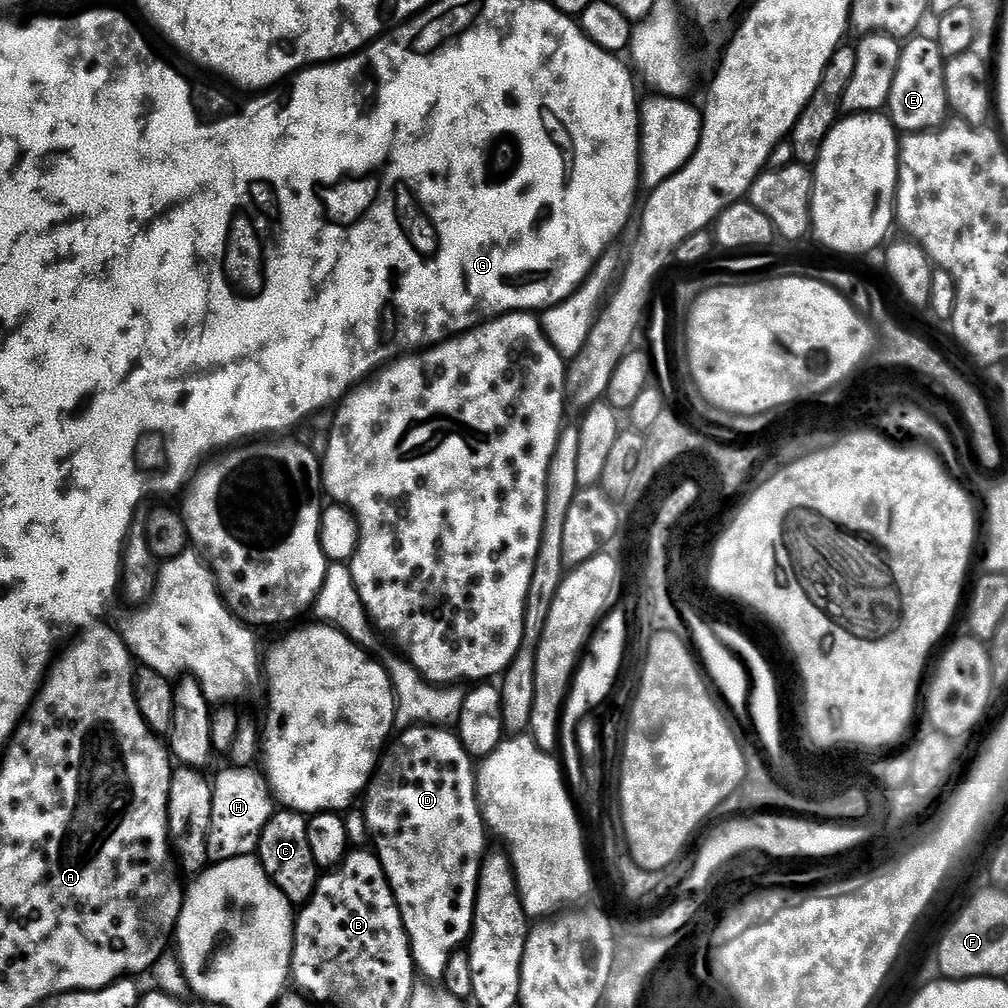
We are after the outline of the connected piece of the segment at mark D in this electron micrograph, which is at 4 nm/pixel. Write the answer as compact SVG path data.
M413 726L399 735L387 745L363 793L364 824L372 835L371 847L400 907L417 973L428 979L425 981L440 982L450 956L463 949L472 935L480 868L484 865L484 847L490 836L476 797L474 760L463 748L457 733L444 726Z

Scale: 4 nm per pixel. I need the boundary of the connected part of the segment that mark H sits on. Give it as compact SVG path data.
M228 766L212 782L210 830L207 832L209 863L253 855L258 849L261 830L276 811L276 800L267 777L255 767Z

